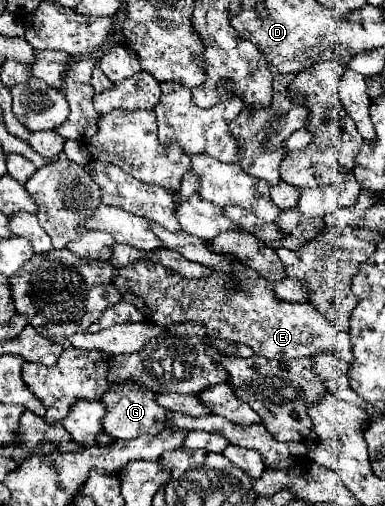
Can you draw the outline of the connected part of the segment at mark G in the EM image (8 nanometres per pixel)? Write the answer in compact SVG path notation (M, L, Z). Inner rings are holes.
M136 381L112 385L110 391L106 391L106 395L102 397L102 403L106 403L106 407L108 407L106 417L102 419L102 427L106 427L106 431L110 435L114 435L114 439L134 439L144 433L156 435L158 431L168 427L168 413L170 413L162 405L158 405L156 399L158 399L158 393L150 391L148 387L144 387Z

